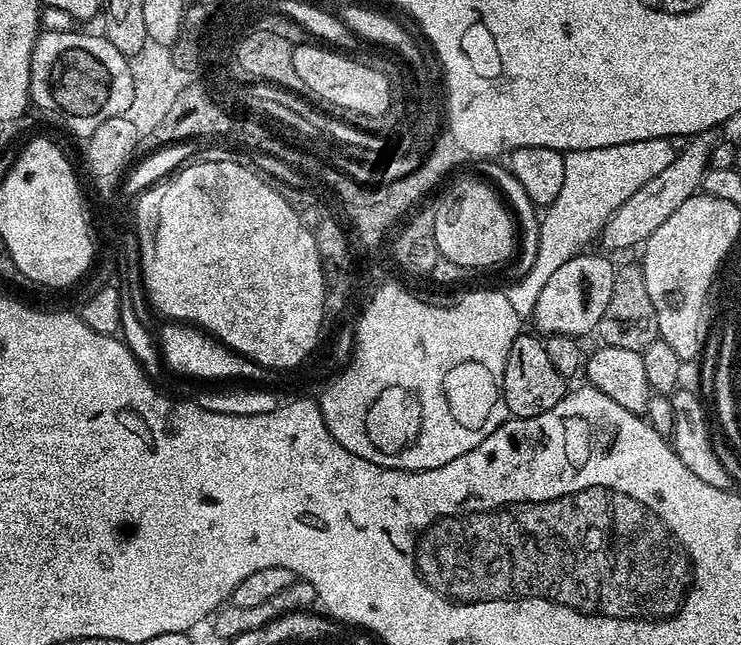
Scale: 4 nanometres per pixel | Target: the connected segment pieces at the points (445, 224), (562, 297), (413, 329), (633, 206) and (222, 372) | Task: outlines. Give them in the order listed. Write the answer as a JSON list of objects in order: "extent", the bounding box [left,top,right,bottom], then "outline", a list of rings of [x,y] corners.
[{"extent":[431,180,518,268],"outline":[[[460,180],[452,184],[440,196],[440,201],[431,209],[434,214],[434,242],[438,242],[438,250],[446,260],[457,268],[492,268],[503,260],[511,261],[518,248],[518,228],[514,216],[502,201],[496,197],[496,192],[488,184],[480,180]]]},{"extent":[531,254,617,338],"outline":[[[577,254],[558,266],[538,294],[531,314],[531,323],[536,323],[535,331],[550,336],[571,336],[583,338],[587,332],[595,333],[599,320],[610,303],[617,265],[607,260],[607,255],[586,256]]]},{"extent":[324,283,522,472],"outline":[[[396,283],[393,288],[384,288],[384,292],[376,296],[372,308],[368,308],[368,316],[362,314],[360,320],[360,348],[356,364],[352,364],[352,372],[348,372],[348,376],[344,376],[344,380],[340,380],[340,384],[336,384],[336,388],[332,388],[328,396],[324,396],[324,416],[328,416],[332,432],[336,432],[340,440],[344,440],[342,446],[346,446],[346,450],[383,468],[401,468],[411,472],[434,470],[438,466],[446,466],[446,462],[454,462],[454,458],[466,454],[466,450],[474,450],[474,446],[494,434],[494,430],[498,430],[498,426],[509,419],[510,413],[504,401],[504,367],[510,346],[521,335],[522,319],[514,312],[512,297],[507,291],[491,292],[484,288],[481,292],[468,292],[457,304],[443,308],[440,304],[427,304],[426,301],[419,300],[414,293],[407,292],[404,286]]]},{"extent":[598,131,718,251],"outline":[[[710,131],[691,137],[685,143],[688,145],[675,153],[672,164],[666,166],[664,170],[659,171],[654,178],[641,186],[612,214],[598,237],[599,243],[602,242],[606,248],[605,251],[624,250],[634,245],[636,247],[643,245],[650,234],[658,230],[670,218],[670,215],[682,206],[683,202],[697,195],[700,179],[703,178],[705,170],[710,167],[709,157],[718,143],[716,135],[715,131]]]},{"extent":[160,322,270,386],"outline":[[[164,322],[160,328],[160,352],[178,375],[193,376],[196,380],[253,380],[253,385],[264,386],[270,378],[269,369],[247,360],[216,337],[187,322]]]}]

